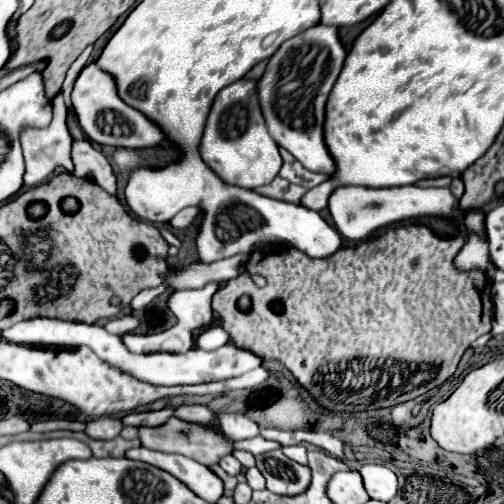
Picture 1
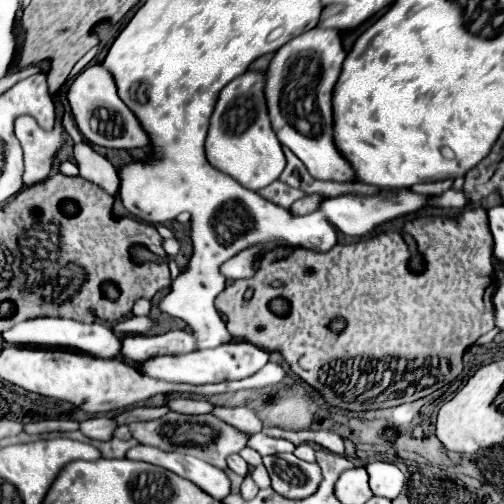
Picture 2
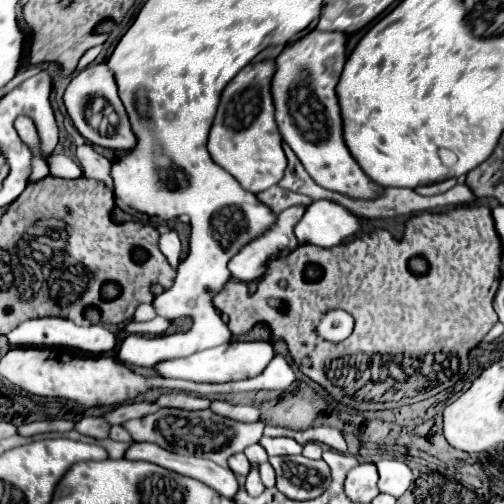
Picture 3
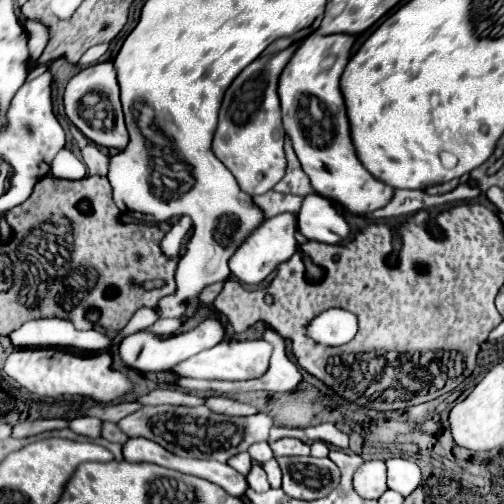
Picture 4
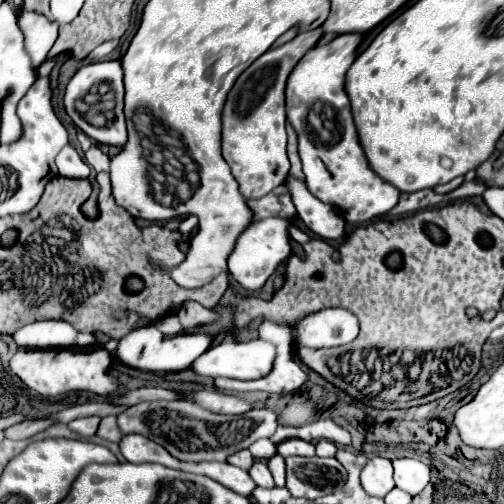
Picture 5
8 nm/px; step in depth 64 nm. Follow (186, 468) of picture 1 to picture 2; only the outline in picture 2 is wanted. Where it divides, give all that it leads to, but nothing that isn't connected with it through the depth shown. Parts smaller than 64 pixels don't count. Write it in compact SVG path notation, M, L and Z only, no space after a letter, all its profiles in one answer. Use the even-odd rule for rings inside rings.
M136 444L134 448L128 450L126 456L130 460L142 460L162 466L186 480L192 480L216 500L224 500L230 494L230 478L226 476L226 472L200 458L184 456L178 452L164 452L156 446L146 446L146 444Z

